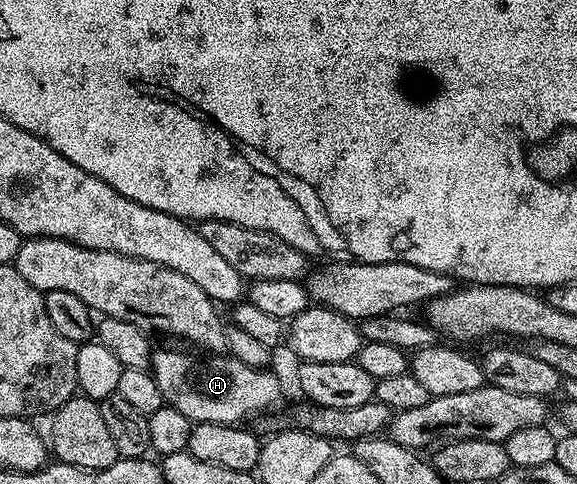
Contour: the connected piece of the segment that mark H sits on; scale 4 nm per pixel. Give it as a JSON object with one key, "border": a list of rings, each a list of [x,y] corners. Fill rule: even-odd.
{"border":[[[155,348],[150,355],[150,369],[160,387],[163,402],[176,407],[176,411],[180,411],[180,415],[184,415],[191,423],[207,421],[236,425],[245,422],[245,417],[254,417],[257,413],[272,408],[282,397],[282,385],[278,382],[277,375],[270,373],[269,368],[253,369],[248,367],[248,363],[240,363],[240,359],[229,355],[202,355],[197,361],[192,354],[181,353],[178,349]]]}

